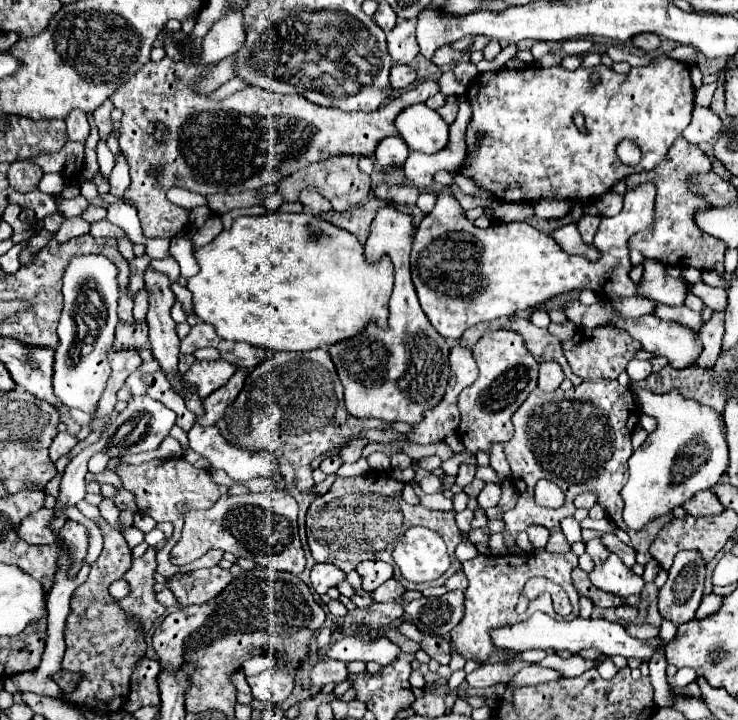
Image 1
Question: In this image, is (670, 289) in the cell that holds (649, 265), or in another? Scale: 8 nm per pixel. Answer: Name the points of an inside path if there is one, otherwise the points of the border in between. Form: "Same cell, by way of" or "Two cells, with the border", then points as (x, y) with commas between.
Same cell, by way of (662, 292)

